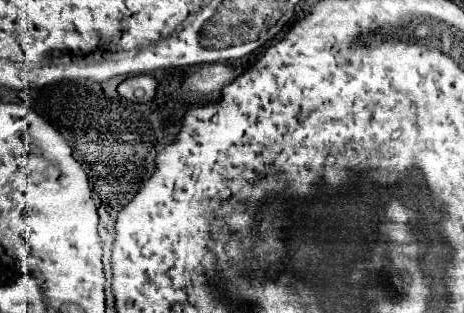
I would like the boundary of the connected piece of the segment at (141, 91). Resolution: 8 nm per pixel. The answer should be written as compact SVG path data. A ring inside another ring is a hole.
M139 74L139 76L131 76L127 80L123 80L117 88L117 92L129 100L129 102L137 102L137 104L145 104L149 100L155 98L157 94L157 86L159 82L153 76L147 74Z

